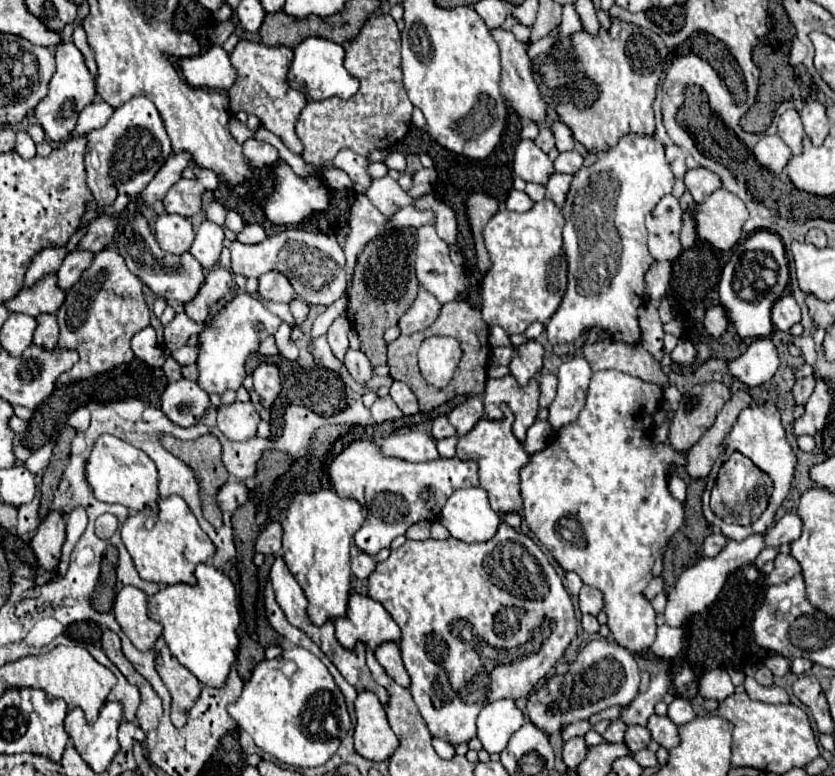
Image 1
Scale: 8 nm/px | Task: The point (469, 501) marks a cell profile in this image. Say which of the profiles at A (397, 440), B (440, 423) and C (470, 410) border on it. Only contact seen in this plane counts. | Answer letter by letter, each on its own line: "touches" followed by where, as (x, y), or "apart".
A: apart
B: apart
C: apart

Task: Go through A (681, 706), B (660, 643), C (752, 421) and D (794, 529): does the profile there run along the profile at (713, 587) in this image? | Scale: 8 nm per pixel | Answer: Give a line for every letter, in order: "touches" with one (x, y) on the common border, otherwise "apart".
A: apart
B: touches (673, 626)
C: touches (747, 536)
D: touches (765, 539)

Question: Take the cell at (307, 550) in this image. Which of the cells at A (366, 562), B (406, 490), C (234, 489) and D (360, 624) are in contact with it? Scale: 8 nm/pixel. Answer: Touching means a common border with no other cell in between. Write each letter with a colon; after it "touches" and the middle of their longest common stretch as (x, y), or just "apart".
A: touches (350, 569)
B: touches (359, 505)
C: apart
D: touches (345, 610)

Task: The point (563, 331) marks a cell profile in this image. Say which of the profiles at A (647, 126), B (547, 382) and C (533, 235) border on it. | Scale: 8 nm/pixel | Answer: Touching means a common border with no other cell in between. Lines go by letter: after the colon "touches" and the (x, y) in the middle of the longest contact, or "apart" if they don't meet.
A: touches (621, 138)
B: apart
C: touches (567, 265)

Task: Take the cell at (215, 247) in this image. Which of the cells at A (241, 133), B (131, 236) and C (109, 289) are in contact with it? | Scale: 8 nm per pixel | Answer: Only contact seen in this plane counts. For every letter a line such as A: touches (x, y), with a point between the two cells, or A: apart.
A: apart
B: touches (197, 261)
C: apart

